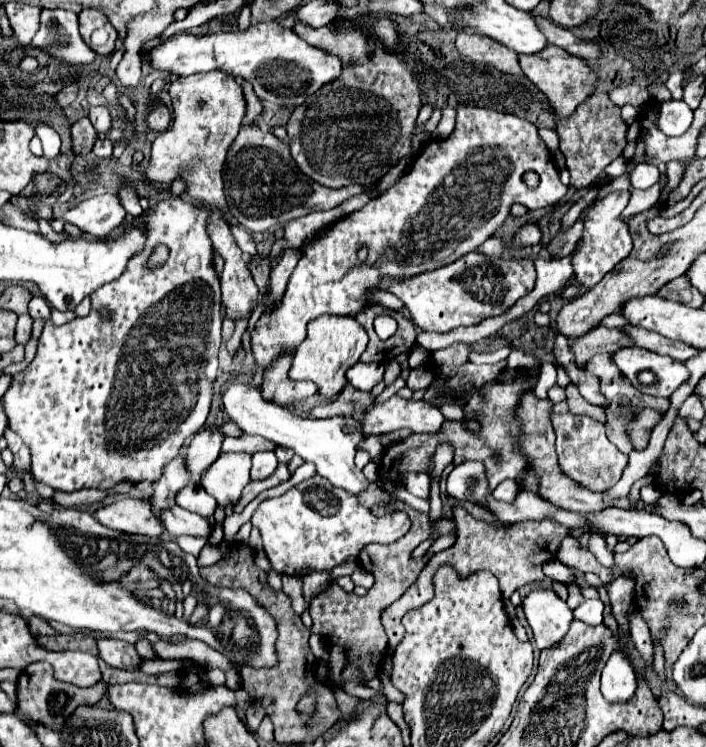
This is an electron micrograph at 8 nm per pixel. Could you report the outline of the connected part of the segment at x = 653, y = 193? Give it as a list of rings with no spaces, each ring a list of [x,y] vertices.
[[[656,182],[654,186],[646,188],[646,190],[632,190],[630,202],[628,202],[628,206],[624,208],[624,212],[620,215],[620,220],[625,220],[632,214],[638,214],[638,212],[644,212],[644,210],[656,206],[658,196],[660,196],[660,182]]]

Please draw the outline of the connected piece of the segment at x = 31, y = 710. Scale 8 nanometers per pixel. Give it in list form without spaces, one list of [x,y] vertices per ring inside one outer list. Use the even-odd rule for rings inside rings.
[[[34,662],[30,664],[26,670],[20,672],[18,678],[18,712],[22,714],[20,718],[24,722],[34,720],[38,724],[44,724],[52,730],[60,730],[60,726],[64,724],[64,718],[68,718],[72,714],[72,710],[76,710],[76,706],[80,704],[98,704],[100,698],[104,696],[108,684],[104,680],[96,682],[90,688],[80,688],[68,682],[60,682],[54,676],[54,668],[48,662]]]

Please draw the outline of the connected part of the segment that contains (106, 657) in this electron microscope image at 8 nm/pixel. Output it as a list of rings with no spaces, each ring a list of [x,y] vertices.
[[[98,638],[98,652],[100,658],[114,668],[136,670],[138,664],[142,662],[142,658],[136,654],[132,644],[116,638]]]

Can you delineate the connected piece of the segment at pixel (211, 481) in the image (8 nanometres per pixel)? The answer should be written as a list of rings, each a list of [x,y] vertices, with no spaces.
[[[222,452],[218,460],[204,472],[200,486],[216,498],[218,506],[224,510],[234,510],[242,490],[250,482],[250,454]]]

